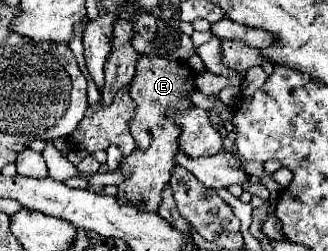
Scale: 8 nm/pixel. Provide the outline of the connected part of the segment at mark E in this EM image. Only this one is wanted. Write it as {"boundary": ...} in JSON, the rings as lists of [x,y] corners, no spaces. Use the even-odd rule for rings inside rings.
{"boundary":[[[141,57],[135,67],[135,79],[131,83],[131,99],[137,105],[135,117],[129,123],[129,133],[133,135],[137,149],[123,157],[119,171],[125,175],[125,181],[117,185],[117,203],[135,205],[139,211],[155,213],[161,203],[161,189],[171,177],[171,169],[175,165],[173,155],[179,151],[179,129],[167,117],[167,109],[187,109],[191,101],[187,93],[195,89],[195,73],[181,61],[167,61],[163,57]]]}

